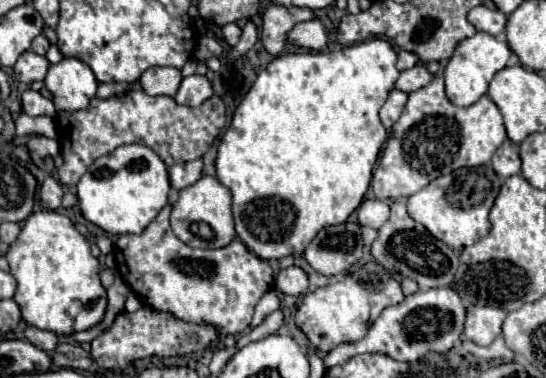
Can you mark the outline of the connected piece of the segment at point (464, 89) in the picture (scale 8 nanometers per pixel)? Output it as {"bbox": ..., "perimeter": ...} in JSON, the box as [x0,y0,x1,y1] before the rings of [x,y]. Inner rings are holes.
{"bbox":[443,32,511,106],"perimeter":[[[477,32],[475,36],[461,40],[443,72],[447,98],[455,106],[471,106],[473,102],[477,102],[487,92],[491,78],[507,66],[509,56],[511,56],[511,50],[509,50],[507,42],[501,38],[495,38],[487,32]]]}

